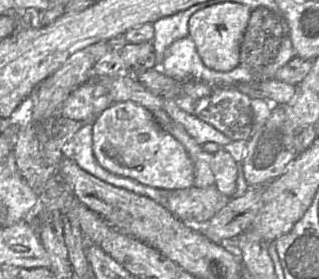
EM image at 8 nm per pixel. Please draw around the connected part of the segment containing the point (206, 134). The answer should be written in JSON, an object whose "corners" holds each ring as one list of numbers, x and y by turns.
{"corners":[[167,99,167,103,163,104,163,109,175,123,181,124,188,134,200,145,208,142,223,147,232,141,229,137,210,124,203,122,196,116,188,114,180,109,176,105,174,99]]}

